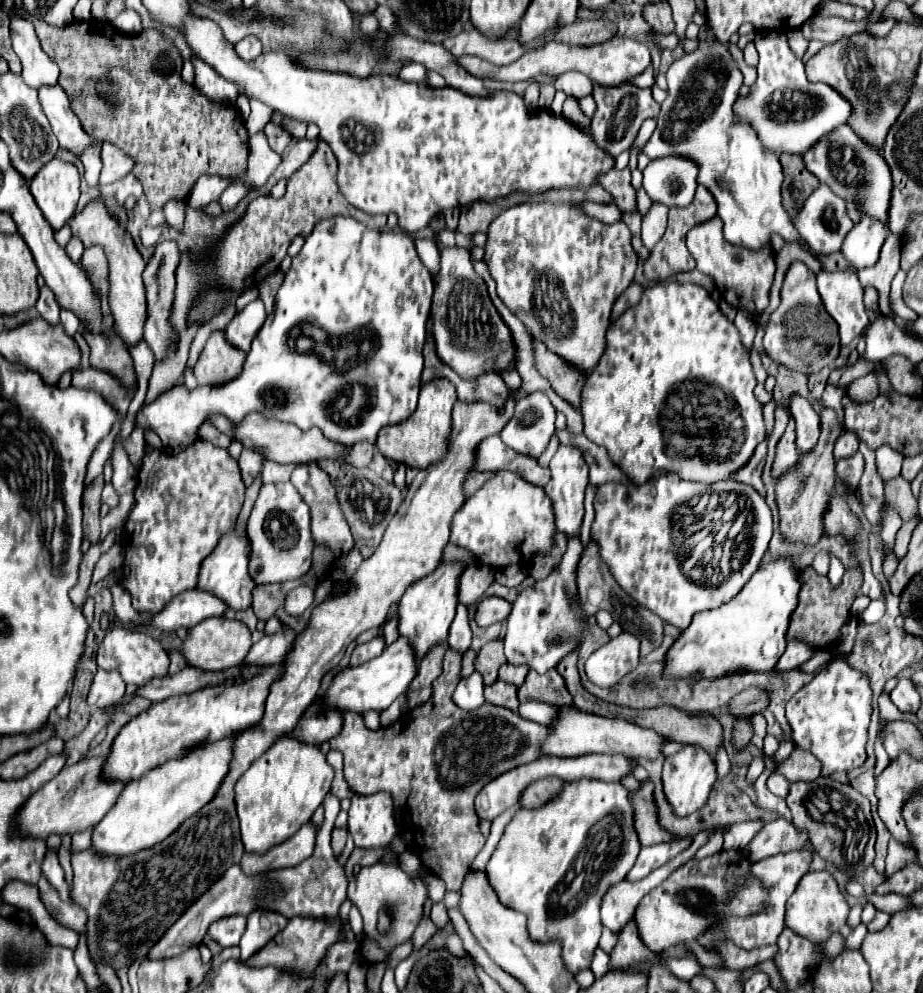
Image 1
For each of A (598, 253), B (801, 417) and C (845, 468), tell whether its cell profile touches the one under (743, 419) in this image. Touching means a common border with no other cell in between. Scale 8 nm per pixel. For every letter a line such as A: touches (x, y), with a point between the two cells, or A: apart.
A: touches (603, 351)
B: apart
C: apart

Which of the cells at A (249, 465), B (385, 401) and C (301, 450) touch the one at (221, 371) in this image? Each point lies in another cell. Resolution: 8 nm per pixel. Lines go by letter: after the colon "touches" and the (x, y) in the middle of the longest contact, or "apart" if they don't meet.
A: apart
B: touches (229, 379)
C: apart

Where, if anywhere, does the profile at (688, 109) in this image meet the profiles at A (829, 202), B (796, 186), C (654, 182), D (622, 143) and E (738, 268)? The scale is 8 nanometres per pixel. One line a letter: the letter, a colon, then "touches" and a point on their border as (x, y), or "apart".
A: touches (795, 228)
B: touches (781, 189)
C: touches (683, 155)
D: touches (659, 111)
E: touches (735, 243)

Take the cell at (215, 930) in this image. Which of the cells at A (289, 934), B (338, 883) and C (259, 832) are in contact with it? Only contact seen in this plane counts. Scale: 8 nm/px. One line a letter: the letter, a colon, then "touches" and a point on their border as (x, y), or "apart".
A: apart
B: touches (223, 917)
C: apart

